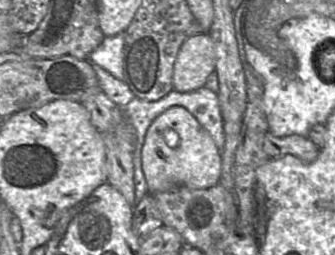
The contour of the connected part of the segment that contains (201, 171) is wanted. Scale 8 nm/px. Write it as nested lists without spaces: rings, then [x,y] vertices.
[[[182,106],[167,109],[152,122],[142,146],[141,162],[148,193],[165,192],[179,186],[207,189],[221,180],[222,151],[206,129]]]

